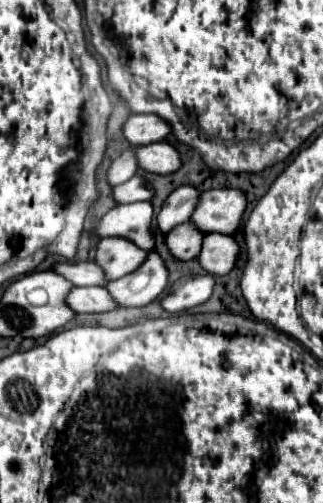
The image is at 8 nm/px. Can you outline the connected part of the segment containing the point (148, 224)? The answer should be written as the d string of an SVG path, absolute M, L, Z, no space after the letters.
M149 201L117 205L97 223L99 237L125 237L137 243L141 249L151 251L155 247L153 233L153 205Z

